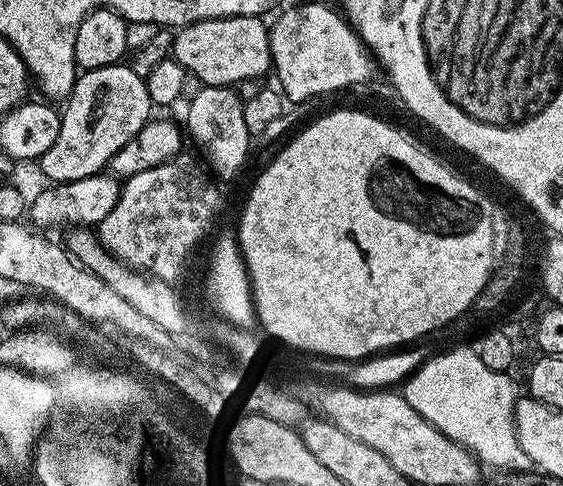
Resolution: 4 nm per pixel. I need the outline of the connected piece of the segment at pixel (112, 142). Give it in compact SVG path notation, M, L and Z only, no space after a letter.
M131 65L85 69L63 103L58 140L54 140L50 152L40 157L38 167L52 184L82 180L101 173L111 163L114 152L133 136L138 136L153 114L148 83L132 70Z

